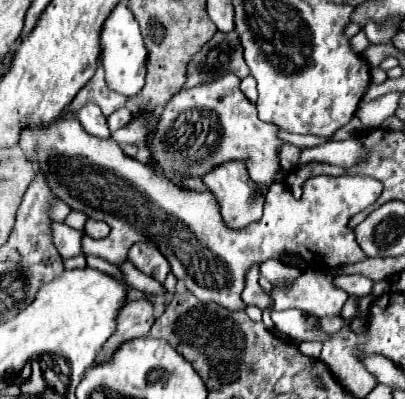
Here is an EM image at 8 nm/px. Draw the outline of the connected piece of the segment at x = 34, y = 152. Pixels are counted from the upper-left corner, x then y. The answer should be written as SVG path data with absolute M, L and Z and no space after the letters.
M68 110L64 116L56 118L56 122L48 126L24 130L18 146L22 148L28 162L38 164L40 172L48 178L48 184L52 186L56 198L66 202L72 210L80 210L88 218L102 220L110 226L110 234L104 239L95 240L87 235L83 237L84 255L100 256L118 266L126 260L126 254L132 244L152 242L168 258L172 274L182 280L184 286L192 294L196 294L196 298L200 298L200 302L216 302L228 310L244 310L246 306L240 294L244 290L244 274L248 272L248 268L252 264L262 264L270 258L278 258L278 254L284 250L298 252L302 258L312 262L312 266L322 268L334 268L340 264L354 264L366 260L366 254L356 244L354 232L346 224L354 214L368 208L382 192L382 184L378 180L360 174L310 178L304 186L304 194L300 200L292 198L292 192L284 184L272 184L265 197L262 220L246 226L244 230L230 230L224 226L220 218L220 206L212 194L178 190L158 170L152 170L152 166L126 156L114 140L102 140L84 132L80 122L72 114L68 114Z

